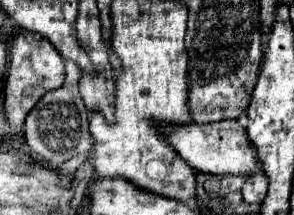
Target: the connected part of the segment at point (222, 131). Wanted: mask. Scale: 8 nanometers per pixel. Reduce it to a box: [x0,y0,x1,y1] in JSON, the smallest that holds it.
[168,120,260,174]

